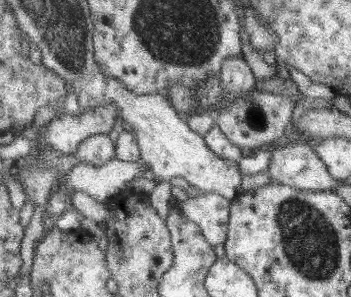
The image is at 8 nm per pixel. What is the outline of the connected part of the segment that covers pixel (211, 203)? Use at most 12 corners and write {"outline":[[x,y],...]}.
{"outline":[[205,192],[179,208],[214,246],[228,239],[232,200]]}

